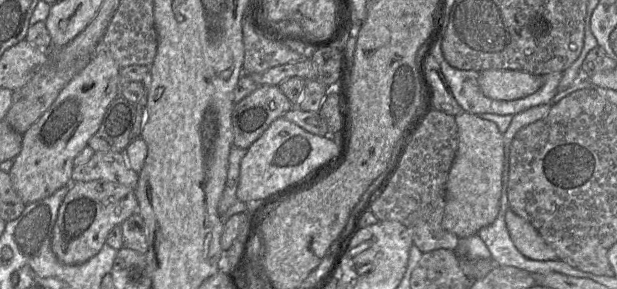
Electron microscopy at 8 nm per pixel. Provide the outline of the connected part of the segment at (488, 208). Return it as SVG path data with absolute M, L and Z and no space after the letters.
M463 112L455 116L458 130L456 156L445 184L442 227L458 238L465 238L490 225L500 210L504 165L504 136L498 126L479 115Z

